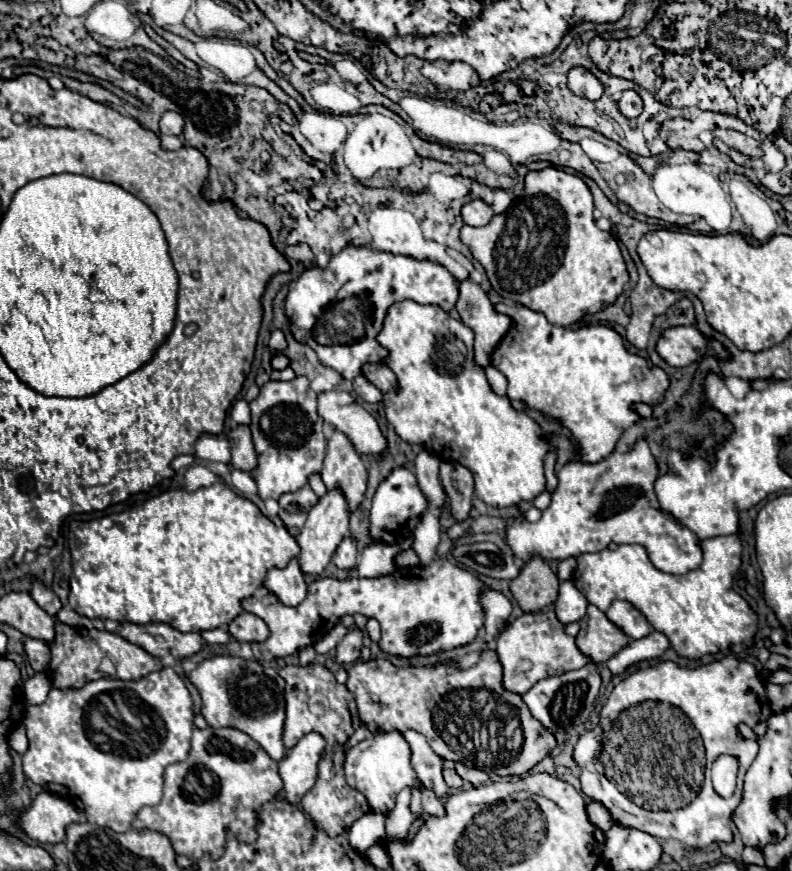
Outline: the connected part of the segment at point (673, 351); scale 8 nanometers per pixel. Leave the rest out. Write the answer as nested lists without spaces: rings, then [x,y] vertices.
[[[694,326],[668,328],[656,342],[656,352],[660,354],[660,358],[676,368],[696,362],[710,350],[716,358],[728,358],[720,342],[706,340]]]

